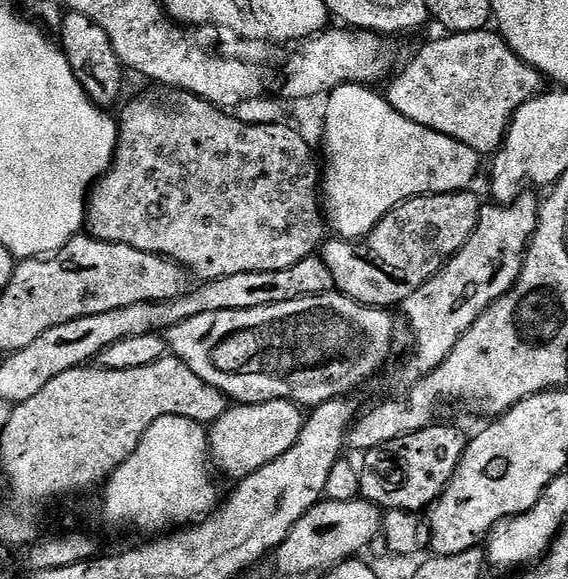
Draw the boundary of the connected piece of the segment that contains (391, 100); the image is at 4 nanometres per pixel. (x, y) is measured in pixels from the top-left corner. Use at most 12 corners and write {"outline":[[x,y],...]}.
{"outline":[[497,31],[424,45],[385,100],[479,154],[544,77]]}

